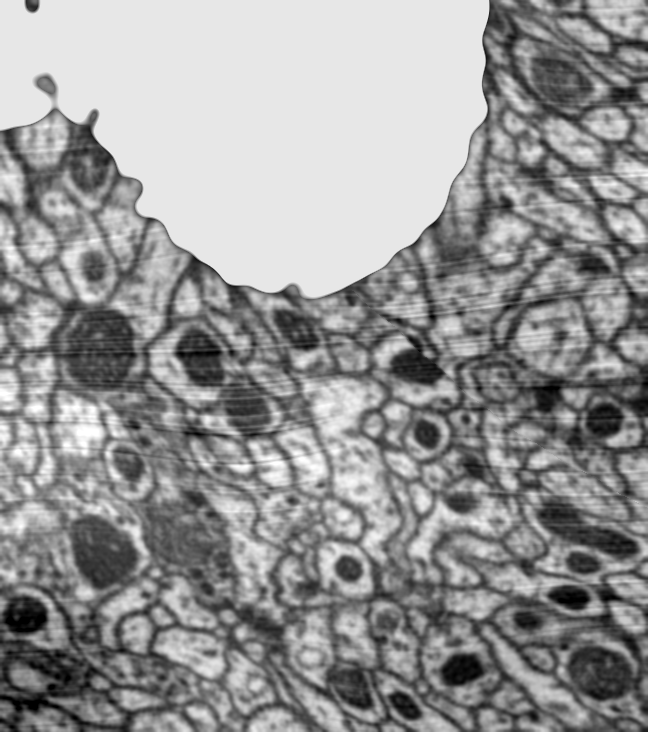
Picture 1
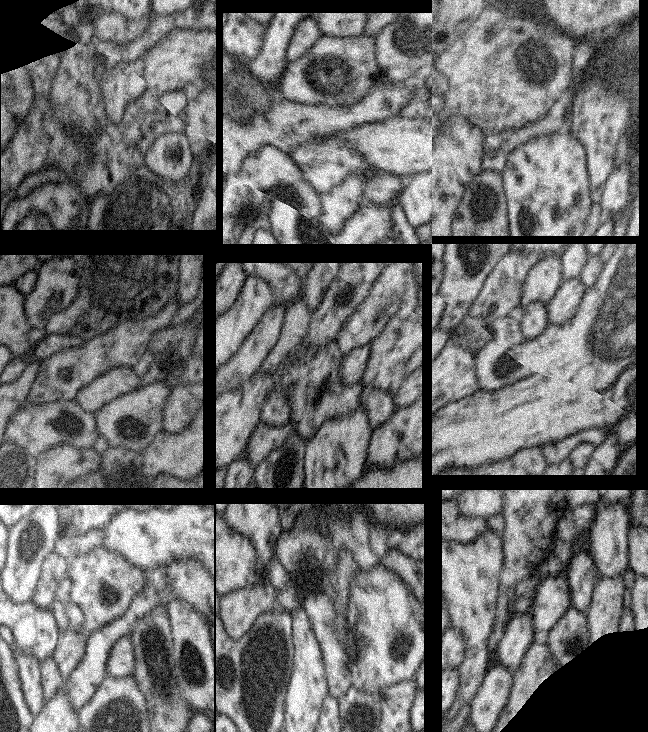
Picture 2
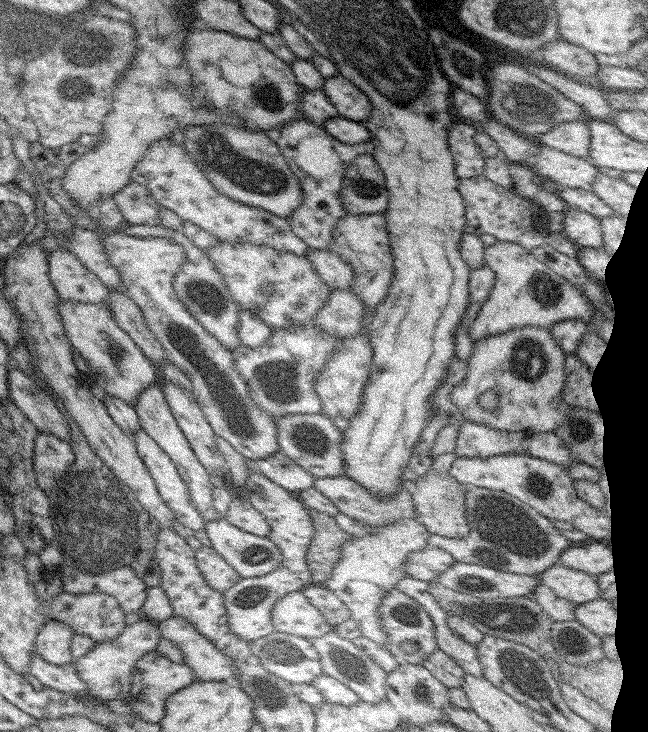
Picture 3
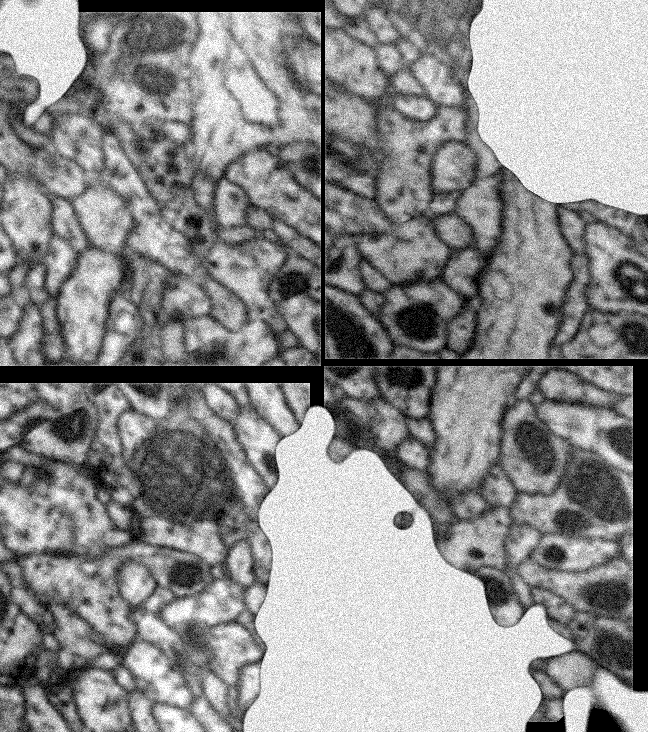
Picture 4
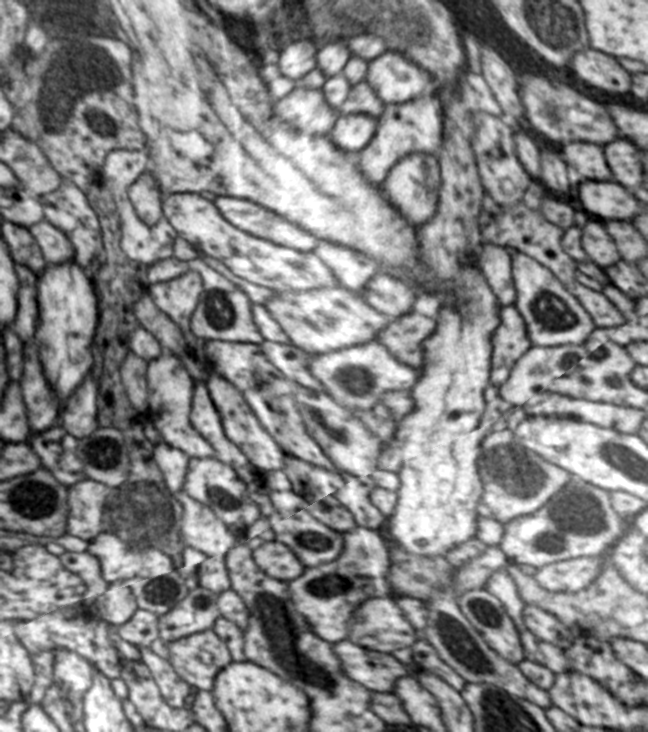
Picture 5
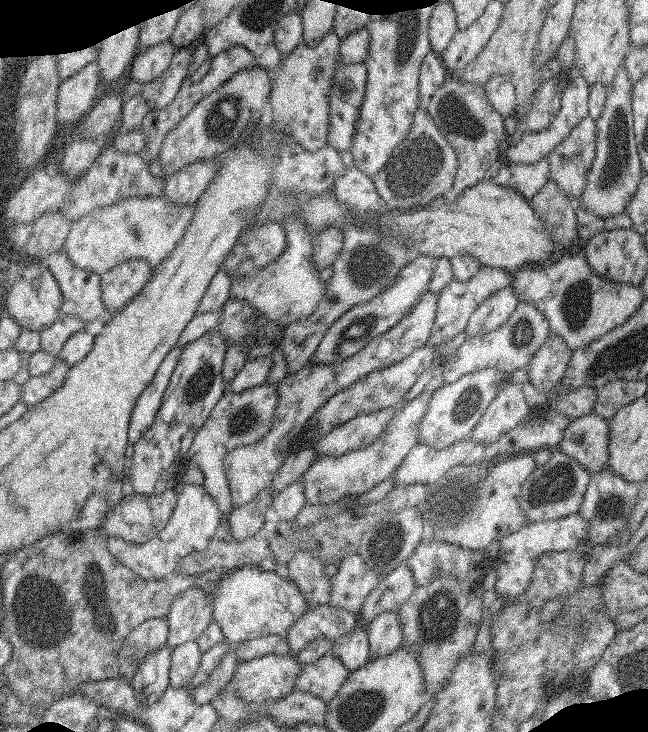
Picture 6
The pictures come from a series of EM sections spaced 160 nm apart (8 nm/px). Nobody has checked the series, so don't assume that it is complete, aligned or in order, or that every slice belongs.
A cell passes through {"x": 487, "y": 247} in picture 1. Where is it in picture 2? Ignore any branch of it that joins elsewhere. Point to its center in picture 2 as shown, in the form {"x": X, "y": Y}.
{"x": 482, "y": 501}

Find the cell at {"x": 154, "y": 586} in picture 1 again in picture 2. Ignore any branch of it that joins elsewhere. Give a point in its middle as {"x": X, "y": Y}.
{"x": 65, "y": 206}

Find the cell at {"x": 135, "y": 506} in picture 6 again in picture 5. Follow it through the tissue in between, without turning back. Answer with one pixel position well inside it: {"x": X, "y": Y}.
{"x": 145, "y": 196}

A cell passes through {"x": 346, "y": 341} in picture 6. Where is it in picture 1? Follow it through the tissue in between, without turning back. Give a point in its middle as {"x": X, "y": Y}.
{"x": 431, "y": 433}

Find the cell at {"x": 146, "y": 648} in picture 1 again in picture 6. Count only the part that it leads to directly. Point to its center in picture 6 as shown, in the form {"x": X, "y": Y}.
{"x": 520, "y": 549}

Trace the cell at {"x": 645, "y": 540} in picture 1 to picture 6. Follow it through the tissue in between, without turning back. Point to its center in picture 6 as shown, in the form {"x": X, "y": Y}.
{"x": 460, "y": 110}

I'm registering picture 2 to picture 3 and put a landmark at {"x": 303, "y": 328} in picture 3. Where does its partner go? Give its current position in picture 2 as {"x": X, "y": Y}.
{"x": 365, "y": 397}

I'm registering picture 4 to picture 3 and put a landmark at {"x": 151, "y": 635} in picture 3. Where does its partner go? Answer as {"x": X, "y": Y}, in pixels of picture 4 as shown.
{"x": 226, "y": 602}

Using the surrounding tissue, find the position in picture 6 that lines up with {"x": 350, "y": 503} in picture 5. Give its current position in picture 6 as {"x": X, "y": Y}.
{"x": 476, "y": 303}

